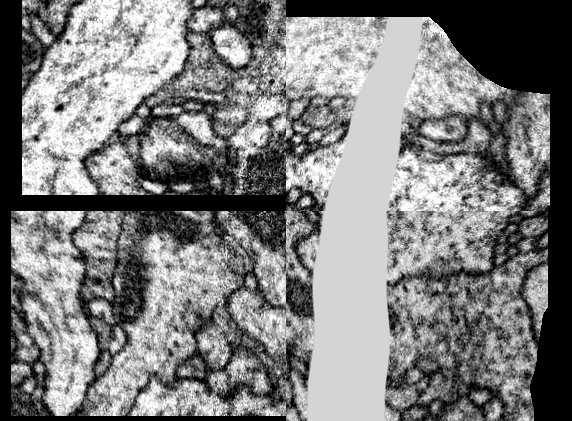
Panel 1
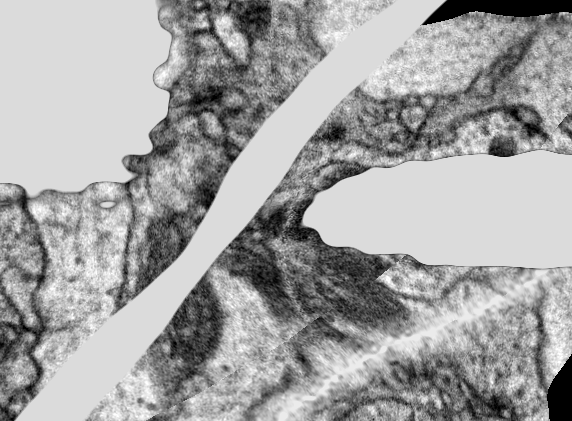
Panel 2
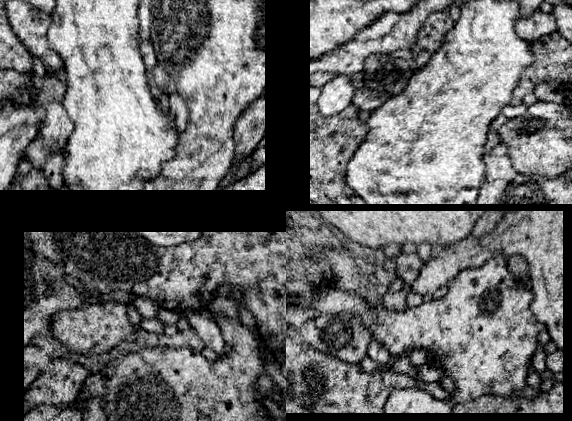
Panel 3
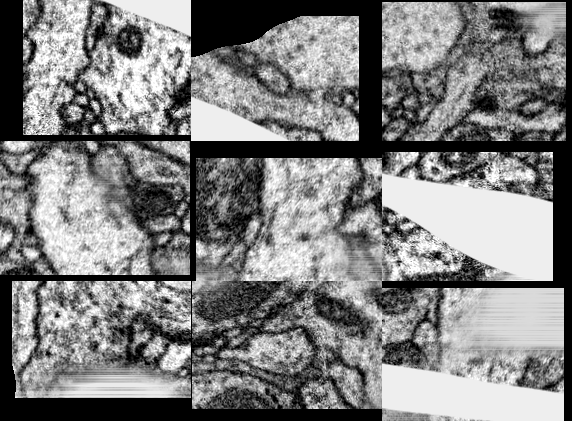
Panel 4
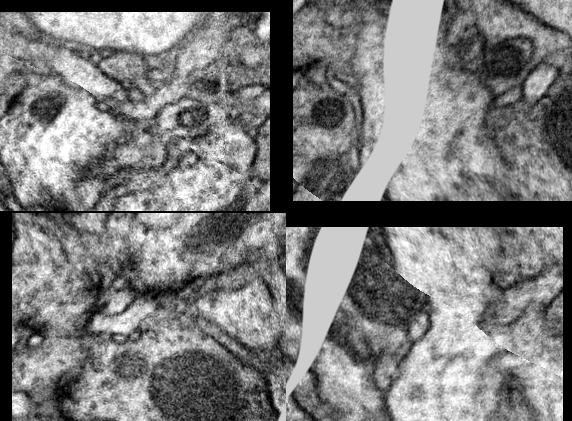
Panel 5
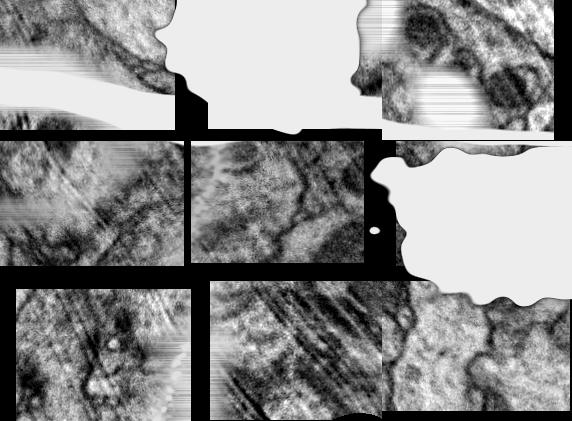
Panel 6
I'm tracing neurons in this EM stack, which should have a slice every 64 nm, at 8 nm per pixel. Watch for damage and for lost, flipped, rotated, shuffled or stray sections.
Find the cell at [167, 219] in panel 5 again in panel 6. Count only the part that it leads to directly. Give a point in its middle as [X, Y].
[146, 246]

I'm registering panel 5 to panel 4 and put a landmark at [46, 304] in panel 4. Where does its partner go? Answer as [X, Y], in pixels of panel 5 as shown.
[22, 264]

